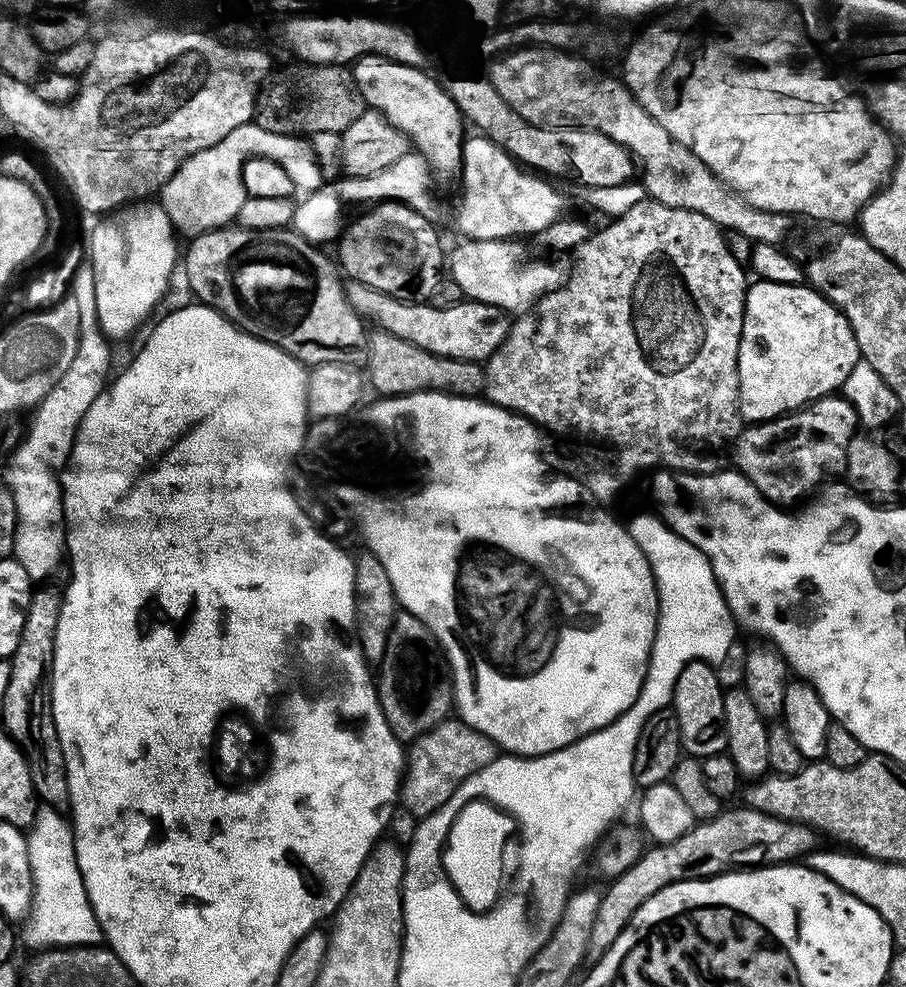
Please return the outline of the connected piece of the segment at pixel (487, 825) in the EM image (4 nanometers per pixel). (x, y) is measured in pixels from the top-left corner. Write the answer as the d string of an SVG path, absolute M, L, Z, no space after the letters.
M485 799L473 800L470 805L472 811L472 848L468 844L460 845L459 827L454 826L448 832L448 843L445 844L443 850L444 857L444 873L448 875L448 881L455 889L459 889L459 893L466 899L466 906L469 912L483 914L496 907L501 899L500 894L500 875L504 872L504 856L502 850L508 844L508 839L513 839L514 833L517 831L517 824L511 815L503 807L489 803Z

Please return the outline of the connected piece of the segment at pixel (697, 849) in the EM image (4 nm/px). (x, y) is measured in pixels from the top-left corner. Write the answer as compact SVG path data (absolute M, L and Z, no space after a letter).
M741 806L741 808L732 808L727 812L727 810L721 810L717 813L715 817L710 820L702 820L696 823L693 823L686 834L682 834L677 840L669 840L667 842L657 843L656 848L650 849L650 847L643 853L640 859L636 864L630 866L626 871L617 875L615 877L612 885L609 886L608 889L603 889L601 898L600 898L600 906L598 908L598 918L594 918L594 930L590 930L590 942L588 943L588 954L587 959L591 960L600 960L604 956L604 951L607 950L608 947L611 946L612 943L615 942L616 939L619 938L620 935L623 934L624 928L626 929L632 923L632 915L635 914L638 909L640 909L643 904L646 903L648 899L651 898L654 894L658 894L658 890L662 890L668 884L673 884L674 882L678 882L679 880L694 880L697 878L707 878L709 876L723 876L725 872L735 872L737 870L747 870L749 868L763 868L765 866L771 866L773 864L787 864L789 862L795 861L797 858L807 857L808 853L813 851L817 847L816 839L818 839L817 833L813 831L809 825L806 824L798 824L795 820L783 820L782 818L778 818L777 816L771 816L770 814L766 814L765 812L759 812L756 808L750 808L747 806Z

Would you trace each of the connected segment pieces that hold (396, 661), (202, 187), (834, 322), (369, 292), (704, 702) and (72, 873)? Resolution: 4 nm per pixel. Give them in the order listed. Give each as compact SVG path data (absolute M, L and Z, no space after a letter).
M403 610L397 611L390 634L386 638L384 660L378 665L378 679L375 685L382 714L401 742L415 742L419 736L426 735L431 728L436 728L442 721L449 719L454 708L452 674L447 659L442 658L440 645L432 637L431 630L421 620Z
M255 122L243 124L238 126L238 130L230 130L230 134L226 134L226 138L222 138L222 142L218 142L206 150L198 150L198 154L186 158L180 164L180 168L177 169L176 173L164 183L164 187L158 193L158 200L167 210L177 233L184 235L185 232L185 237L191 238L200 235L202 232L208 232L211 228L231 225L239 217L240 207L244 205L245 200L249 199L248 192L244 188L242 170L244 169L244 163L251 156L265 156L274 162L278 162L278 166L282 166L286 170L286 174L290 174L292 183L297 189L304 188L305 193L310 193L315 192L317 188L325 183L324 168L320 165L316 152L322 159L328 160L331 156L333 159L339 153L339 150L340 136L334 132L320 132L317 136L311 137L309 143L307 139L298 136L283 136L277 132L271 132Z
M757 279L756 284L749 283L744 293L744 321L742 322L742 334L738 346L738 382L740 383L740 415L748 422L763 422L775 420L777 416L786 416L797 408L812 403L814 400L823 400L825 396L831 396L840 390L846 382L847 376L853 370L860 358L858 342L848 325L848 319L840 313L836 307L828 301L815 287L807 288L807 283L783 284L782 282L770 282Z
M359 282L349 283L346 293L349 305L357 316L368 322L373 320L377 329L394 334L406 342L414 342L414 346L422 346L422 350L430 350L430 354L438 354L442 358L483 362L492 356L494 350L502 343L504 336L508 333L509 313L493 304L483 304L480 300L465 298L454 306L434 306L430 302L399 300L396 296L379 292Z
M704 660L690 662L678 674L672 691L671 711L678 718L680 747L689 757L703 758L721 755L728 747L728 735L724 732L724 694L720 688L717 669Z
M50 806L39 807L27 833L33 907L25 923L24 936L22 932L22 942L34 952L53 947L96 946L103 941L100 923L78 870L75 833L67 817L57 812Z

